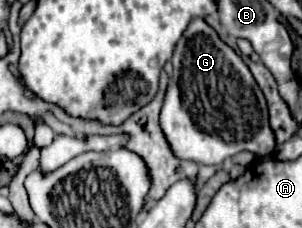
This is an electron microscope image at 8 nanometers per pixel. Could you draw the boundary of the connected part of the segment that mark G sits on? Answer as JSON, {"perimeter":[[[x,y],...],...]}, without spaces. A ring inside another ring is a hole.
{"perimeter":[[[192,18],[184,30],[174,48],[172,64],[174,72],[166,88],[160,128],[176,158],[204,166],[222,164],[244,150],[262,156],[274,152],[276,142],[268,126],[268,108],[262,90],[256,86],[242,58],[202,18]]]}

